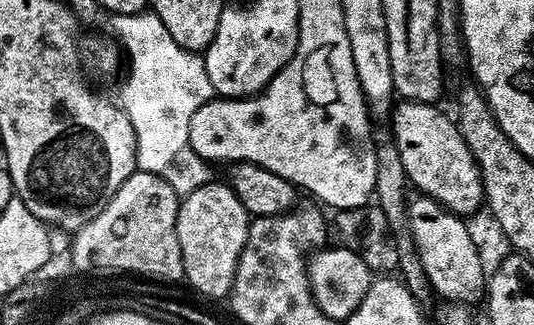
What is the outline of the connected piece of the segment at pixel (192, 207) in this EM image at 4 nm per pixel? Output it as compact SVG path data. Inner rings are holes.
M209 182L206 186L194 185L180 199L177 235L185 269L184 281L190 282L205 298L225 300L235 280L235 268L243 252L243 244L247 244L251 216L243 208L232 186L221 182Z

